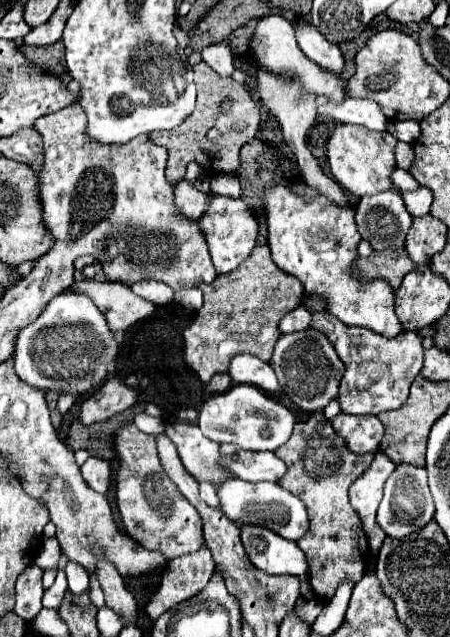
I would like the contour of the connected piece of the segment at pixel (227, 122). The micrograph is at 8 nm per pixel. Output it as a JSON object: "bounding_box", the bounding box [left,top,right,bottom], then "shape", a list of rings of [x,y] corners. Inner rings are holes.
{"bounding_box":[150,61,260,183],"shape":[[[202,61],[192,67],[192,79],[198,87],[198,105],[194,113],[176,129],[158,131],[150,135],[152,143],[168,149],[168,167],[166,167],[168,183],[182,181],[186,177],[186,165],[190,161],[196,161],[208,175],[218,175],[228,171],[234,173],[240,167],[240,157],[238,157],[240,147],[254,139],[260,125],[260,109],[252,101],[250,93],[242,83],[236,83],[232,77],[222,79],[214,75],[214,71],[210,71],[210,67]],[[212,123],[220,131],[216,141],[210,141],[206,137]]]}

